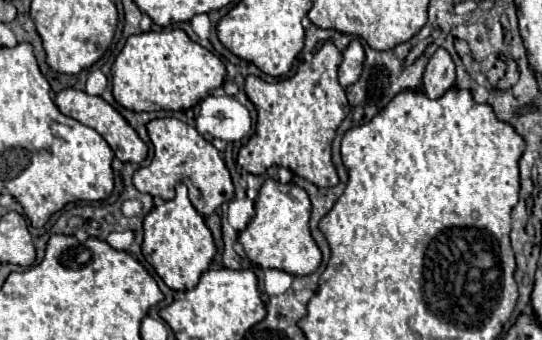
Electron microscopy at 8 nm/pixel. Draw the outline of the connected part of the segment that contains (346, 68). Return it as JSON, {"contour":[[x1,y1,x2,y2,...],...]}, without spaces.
{"contour":[[352,40,348,48,342,52,342,64,338,70,338,80,346,88,358,80,358,74,362,72,362,62,364,62,364,48,360,40]]}

